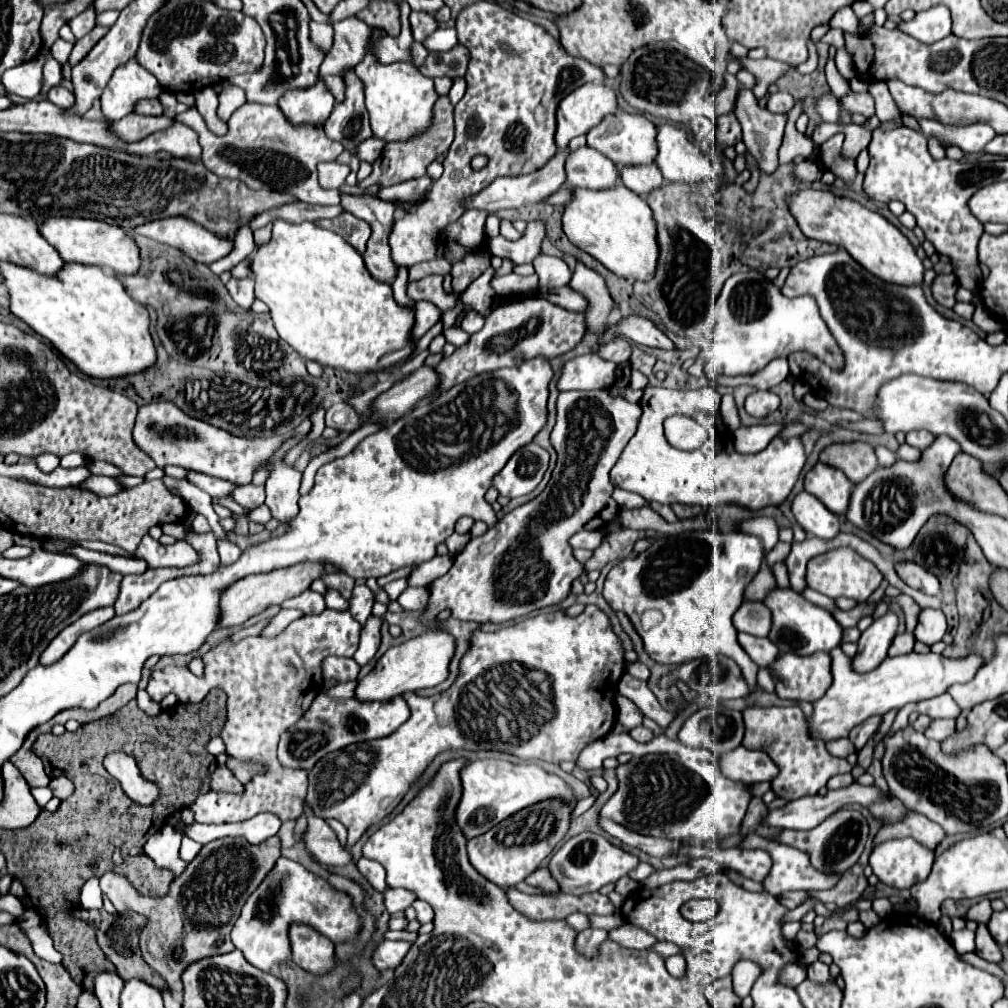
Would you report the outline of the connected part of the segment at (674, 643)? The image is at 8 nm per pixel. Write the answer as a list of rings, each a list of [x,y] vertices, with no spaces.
[[[707,529],[707,531],[691,531],[687,537],[685,533],[659,537],[641,555],[627,557],[617,565],[613,565],[613,569],[605,577],[603,597],[613,611],[625,611],[629,615],[637,633],[643,637],[645,651],[657,663],[681,665],[685,661],[699,659],[699,657],[725,655],[741,667],[747,685],[755,687],[759,667],[747,657],[747,653],[737,643],[737,629],[733,627],[731,617],[737,611],[737,607],[743,603],[745,589],[759,573],[763,557],[765,551],[763,551],[761,537],[751,533],[741,533],[741,531],[719,533]]]

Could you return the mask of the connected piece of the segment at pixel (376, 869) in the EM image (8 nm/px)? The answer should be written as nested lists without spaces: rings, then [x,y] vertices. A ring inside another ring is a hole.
[[[361,857],[361,859],[357,861],[357,867],[359,867],[359,871],[369,879],[369,883],[371,883],[377,891],[385,891],[385,889],[387,889],[387,885],[385,885],[385,869],[383,869],[377,861],[367,859],[367,857]]]

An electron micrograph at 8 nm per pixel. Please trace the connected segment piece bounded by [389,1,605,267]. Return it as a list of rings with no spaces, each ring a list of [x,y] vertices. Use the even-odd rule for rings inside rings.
[[[479,1],[475,5],[465,7],[457,15],[455,29],[457,29],[459,43],[465,45],[471,53],[471,61],[469,61],[469,67],[465,73],[467,91],[465,91],[463,99],[455,105],[455,113],[453,113],[455,115],[455,141],[443,161],[445,171],[443,171],[441,179],[435,181],[431,187],[429,201],[425,201],[425,205],[421,205],[415,213],[405,213],[393,225],[389,245],[391,245],[391,253],[393,253],[393,261],[397,261],[399,267],[443,257],[441,235],[445,231],[445,225],[451,225],[461,217],[461,213],[463,213],[461,197],[479,193],[481,189],[485,189],[485,185],[489,185],[491,181],[495,181],[501,175],[527,175],[527,173],[541,169],[541,165],[545,165],[557,153],[555,111],[557,111],[559,101],[585,83],[603,83],[605,81],[605,75],[599,67],[585,63],[583,59],[571,57],[569,53],[565,53],[561,49],[559,41],[555,37],[551,37],[543,27],[539,27],[533,21],[527,21],[515,13],[505,11],[497,3]],[[477,155],[485,155],[489,159],[489,163],[479,171],[475,171],[471,167],[471,161]]]

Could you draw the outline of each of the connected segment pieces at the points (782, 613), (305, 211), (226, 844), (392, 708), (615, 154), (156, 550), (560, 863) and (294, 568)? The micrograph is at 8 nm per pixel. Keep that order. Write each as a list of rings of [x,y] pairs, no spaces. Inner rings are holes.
[[[775,589],[763,601],[773,613],[773,627],[769,639],[779,647],[781,653],[797,653],[797,655],[813,655],[817,651],[829,653],[843,643],[843,627],[833,619],[833,615],[821,607],[811,605],[793,589]]]
[[[293,201],[293,203],[285,203],[277,209],[269,209],[269,211],[255,215],[249,221],[249,227],[257,229],[257,227],[263,227],[267,223],[273,223],[275,219],[283,219],[287,223],[303,223],[303,221],[323,219],[323,217],[331,219],[331,217],[337,217],[341,211],[343,211],[341,205],[327,207],[327,205],[311,205],[311,203],[303,203],[303,201]]]
[[[237,837],[237,839],[217,839],[207,843],[201,853],[187,865],[187,869],[183,871],[183,875],[179,879],[173,881],[169,895],[167,897],[143,897],[139,895],[133,885],[129,885],[129,881],[125,877],[121,877],[121,891],[129,891],[133,901],[143,901],[145,903],[145,911],[141,915],[147,915],[149,921],[141,931],[141,951],[143,951],[143,959],[147,961],[147,965],[151,965],[171,987],[171,993],[181,1001],[183,999],[183,983],[181,983],[181,975],[183,971],[195,963],[201,961],[205,957],[213,957],[213,955],[223,955],[235,949],[229,933],[233,927],[233,921],[219,921],[217,925],[213,925],[213,917],[239,917],[243,903],[249,899],[249,895],[257,889],[257,885],[263,881],[263,877],[269,873],[269,869],[275,865],[277,857],[281,855],[281,839],[279,837],[269,837],[267,841],[259,843],[259,845],[251,845],[249,841]],[[195,917],[209,917],[209,923],[199,923],[195,921]]]
[[[395,697],[393,701],[337,701],[337,699],[315,699],[309,711],[281,735],[277,757],[283,767],[291,769],[311,769],[323,755],[337,751],[345,745],[387,737],[395,729],[399,729],[411,717],[411,709],[403,697]]]
[[[619,111],[617,115],[605,117],[601,125],[593,127],[593,131],[587,133],[587,145],[609,157],[617,167],[627,165],[653,165],[657,157],[657,129],[655,125],[643,117],[643,115],[629,115],[625,111]]]
[[[149,535],[143,537],[139,549],[131,557],[141,557],[149,567],[189,567],[199,563],[199,553],[185,541],[173,545],[161,545]]]
[[[583,831],[571,837],[569,841],[565,841],[563,847],[549,861],[549,869],[551,873],[555,873],[561,891],[569,895],[599,891],[603,885],[617,883],[621,877],[629,875],[629,871],[633,871],[637,865],[639,865],[639,857],[623,851],[621,847],[611,845],[603,835],[591,831]]]
[[[305,561],[305,563],[291,565],[291,567],[275,569],[275,571],[269,571],[269,573],[257,573],[257,575],[251,575],[251,577],[237,579],[229,587],[221,589],[221,597],[219,597],[219,611],[221,611],[221,615],[219,615],[217,627],[243,625],[249,617],[259,615],[267,607],[281,605],[285,599],[303,593],[313,579],[321,577],[327,571],[337,571],[337,569],[333,569],[331,565],[317,565],[317,563],[307,563]]]

